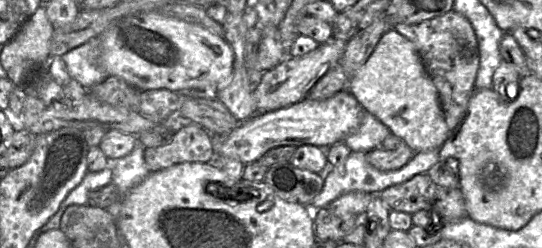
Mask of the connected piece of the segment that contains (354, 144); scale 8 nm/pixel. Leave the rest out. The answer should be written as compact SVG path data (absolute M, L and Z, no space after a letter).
M365 111L359 127L344 141L352 152L370 152L382 148L391 131L378 118Z

